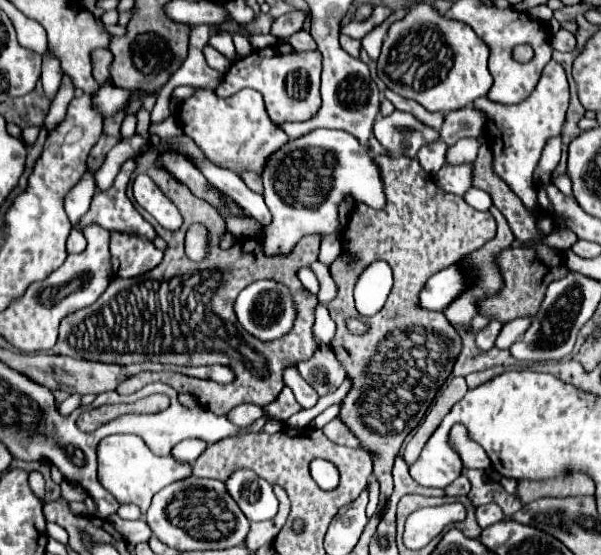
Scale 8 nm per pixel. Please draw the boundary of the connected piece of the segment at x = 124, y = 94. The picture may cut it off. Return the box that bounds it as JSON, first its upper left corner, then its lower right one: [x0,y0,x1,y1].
[92,84,150,118]

